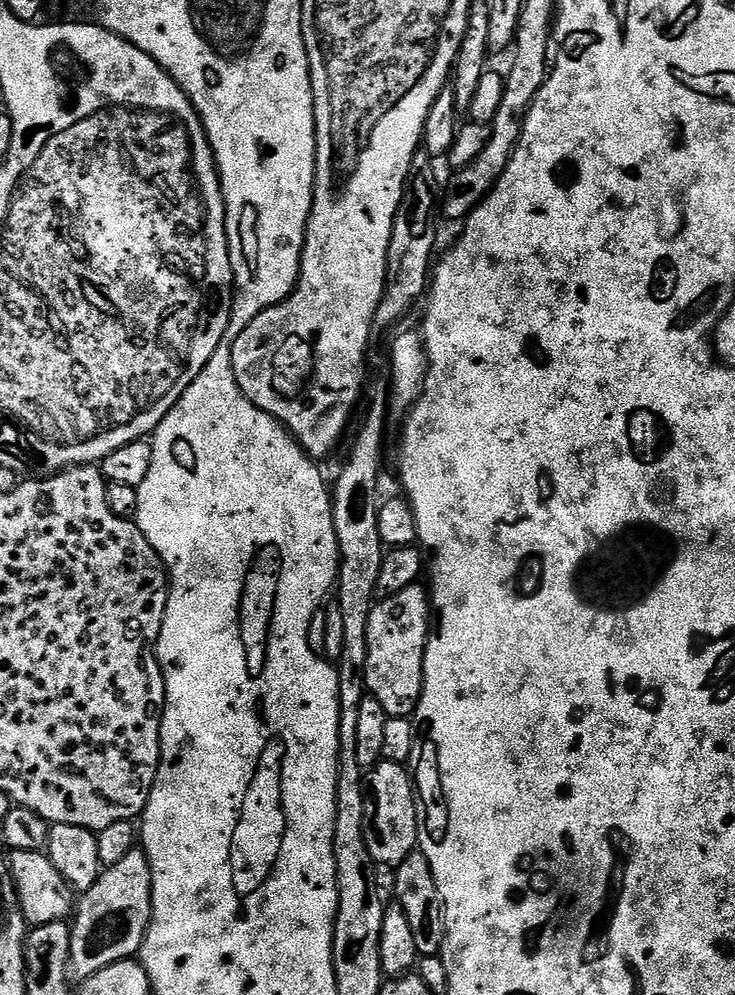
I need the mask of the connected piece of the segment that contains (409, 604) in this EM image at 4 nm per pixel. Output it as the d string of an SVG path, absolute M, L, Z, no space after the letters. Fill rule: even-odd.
M420 586L383 597L372 608L370 626L366 626L366 692L382 702L389 718L415 713L424 685L424 651L429 635L430 596Z

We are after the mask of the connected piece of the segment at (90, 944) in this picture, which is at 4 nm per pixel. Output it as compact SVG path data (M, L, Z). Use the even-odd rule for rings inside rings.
M137 846L122 862L107 865L98 882L79 897L74 908L71 971L83 978L98 974L119 960L131 960L144 945L152 921L152 871L143 847ZM76 920L76 921L75 921Z

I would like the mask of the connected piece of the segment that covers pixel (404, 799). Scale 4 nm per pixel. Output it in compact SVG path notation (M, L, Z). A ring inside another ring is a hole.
M383 759L374 767L367 769L364 778L364 797L366 798L366 846L370 846L370 854L377 865L395 866L401 864L418 844L418 829L416 827L416 789L409 769L403 764L395 764Z

